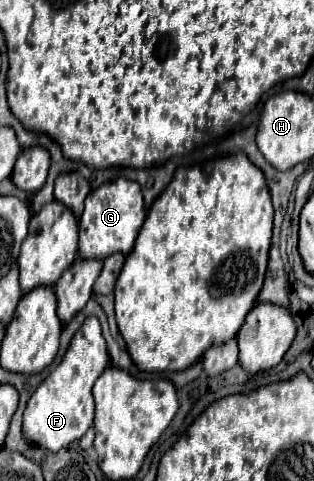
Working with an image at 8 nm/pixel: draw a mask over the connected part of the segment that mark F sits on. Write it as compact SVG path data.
M89 316L79 332L73 336L67 354L59 362L59 366L39 384L33 396L27 402L27 410L23 414L23 438L29 444L39 448L47 448L51 452L59 452L69 444L77 442L93 424L93 394L91 388L101 372L109 364L107 344L101 334L101 324L95 316Z

